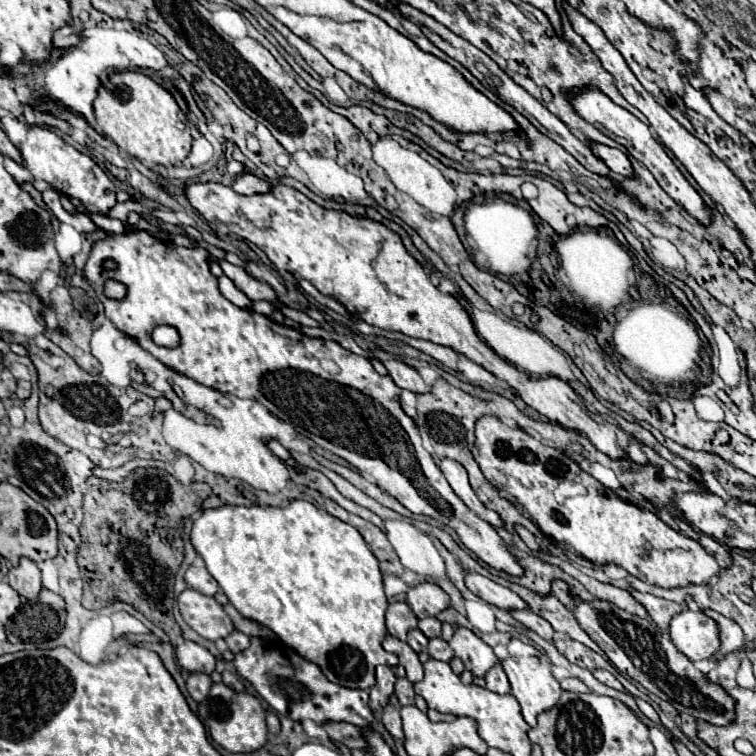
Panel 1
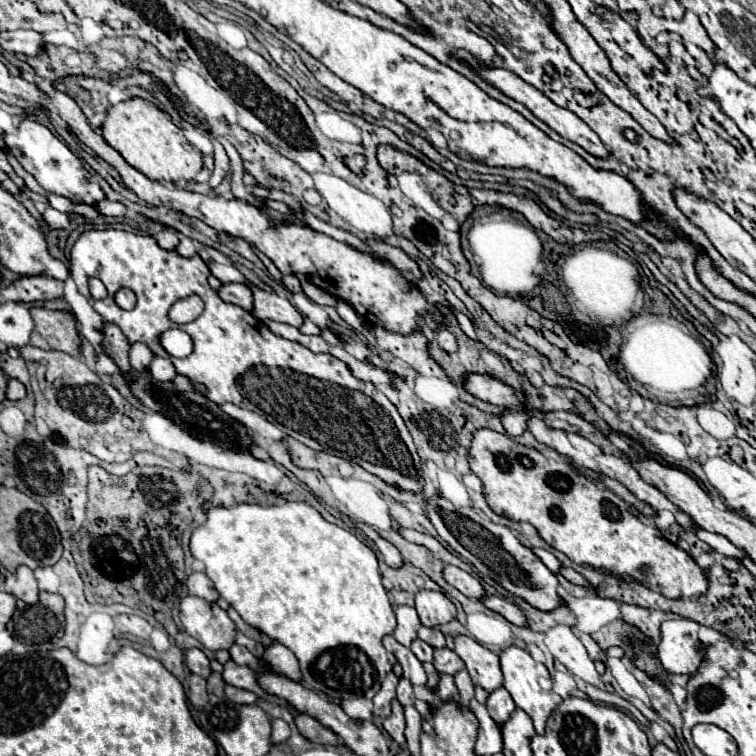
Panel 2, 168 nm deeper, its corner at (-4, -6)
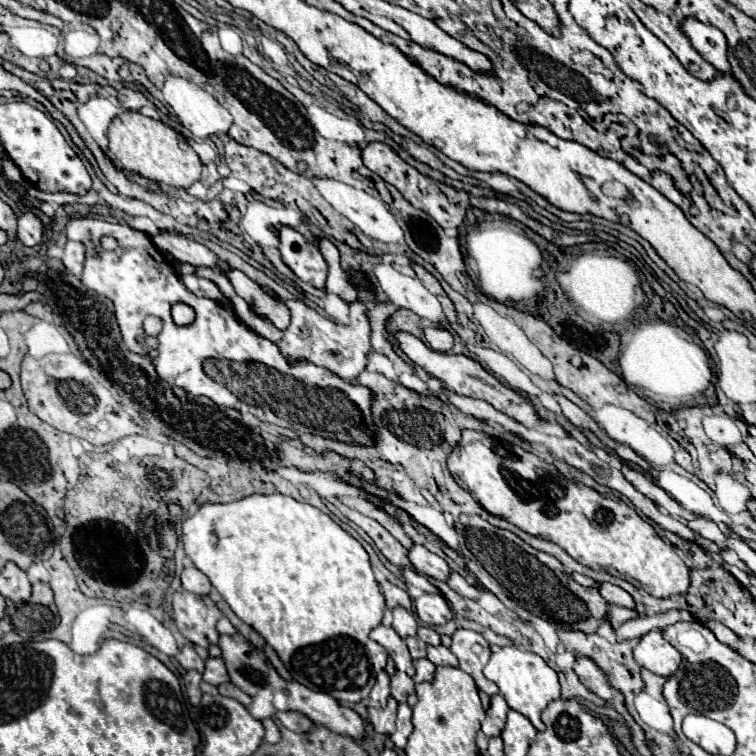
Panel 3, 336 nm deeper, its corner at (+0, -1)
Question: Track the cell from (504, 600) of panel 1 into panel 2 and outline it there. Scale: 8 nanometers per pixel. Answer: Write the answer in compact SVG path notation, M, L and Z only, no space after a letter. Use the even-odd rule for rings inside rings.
M444 565L442 567L442 575L446 579L446 583L450 583L452 587L456 587L460 593L464 593L468 599L480 599L482 595L486 595L486 591L482 589L482 583L472 577L470 573L454 567L454 565Z

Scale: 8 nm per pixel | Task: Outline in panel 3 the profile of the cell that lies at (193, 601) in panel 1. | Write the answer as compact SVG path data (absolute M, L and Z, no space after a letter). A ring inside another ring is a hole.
M178 590L172 598L172 608L176 626L192 644L204 648L218 644L220 634L216 622L222 618L222 612L208 596Z

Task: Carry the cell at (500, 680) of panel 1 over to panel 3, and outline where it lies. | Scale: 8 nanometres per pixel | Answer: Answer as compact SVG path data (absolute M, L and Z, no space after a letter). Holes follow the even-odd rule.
M502 694L492 696L490 700L490 708L486 710L486 718L482 722L482 732L490 738L490 736L498 736L506 724L506 714L508 714L510 706L506 704Z

